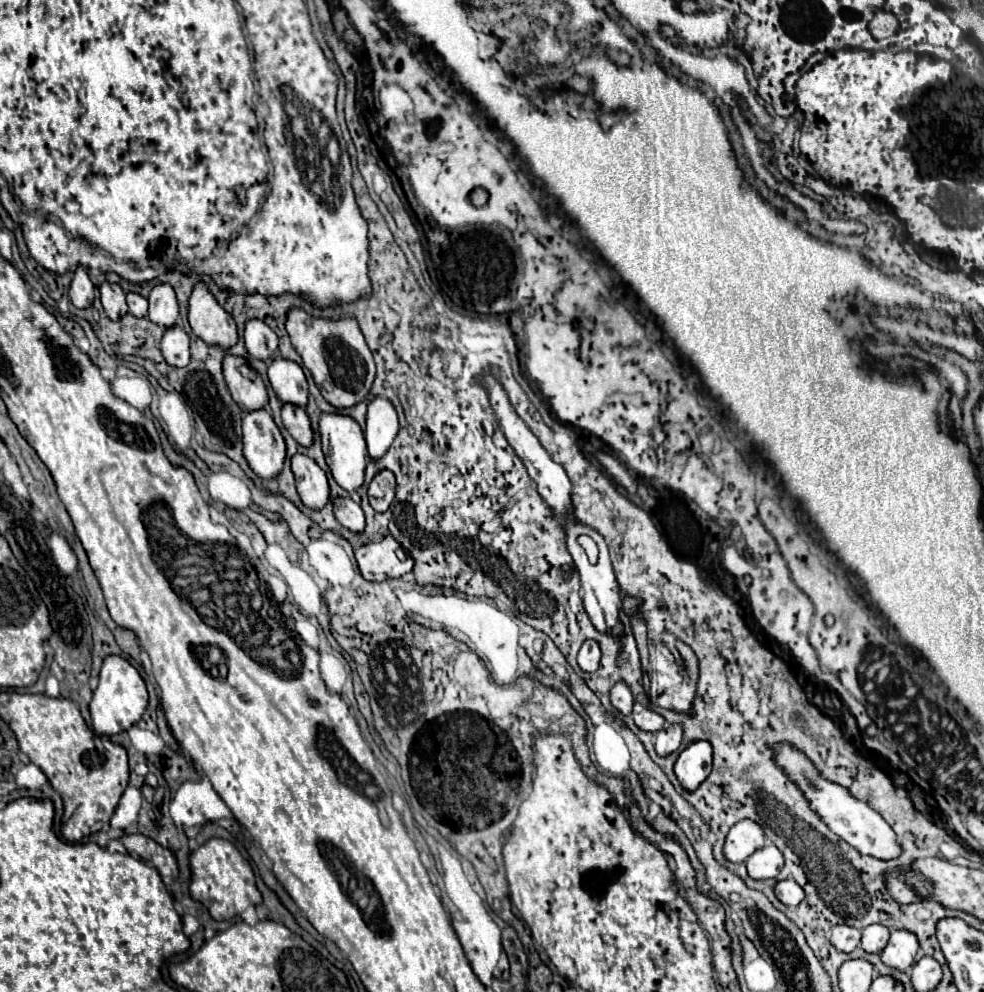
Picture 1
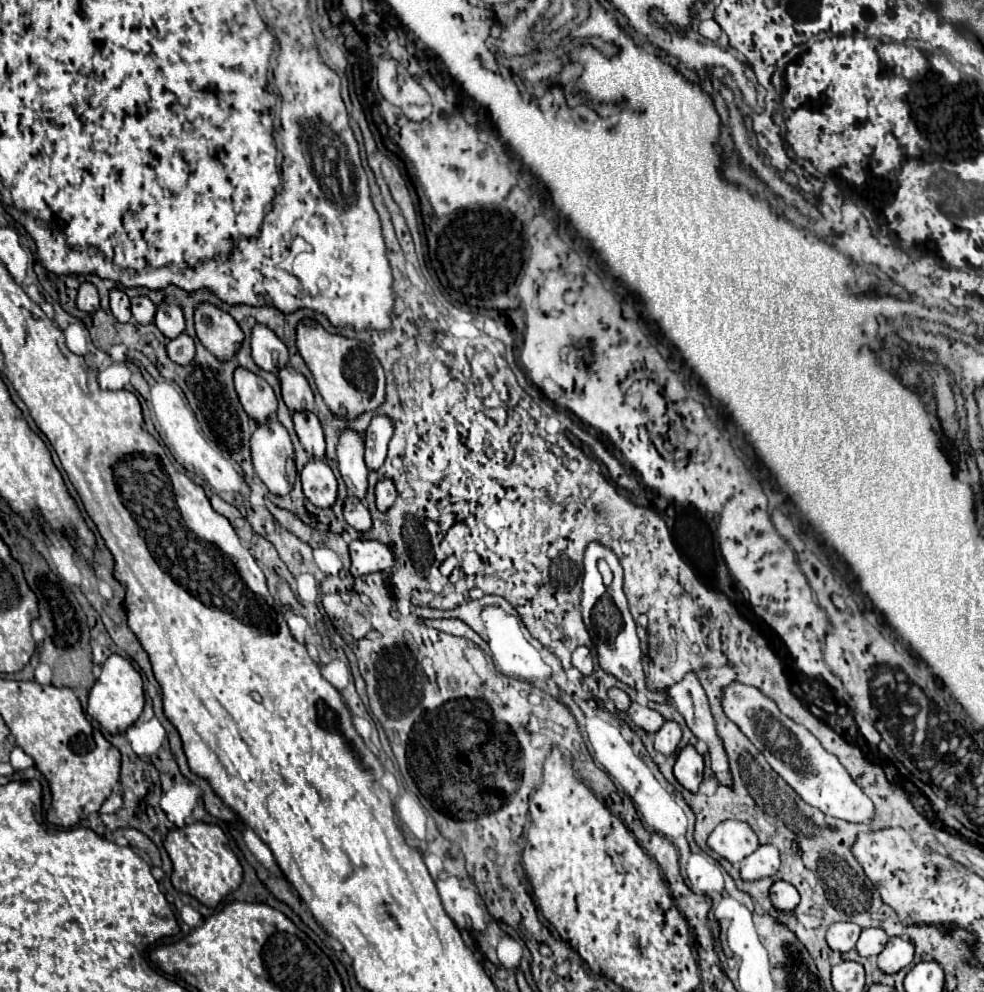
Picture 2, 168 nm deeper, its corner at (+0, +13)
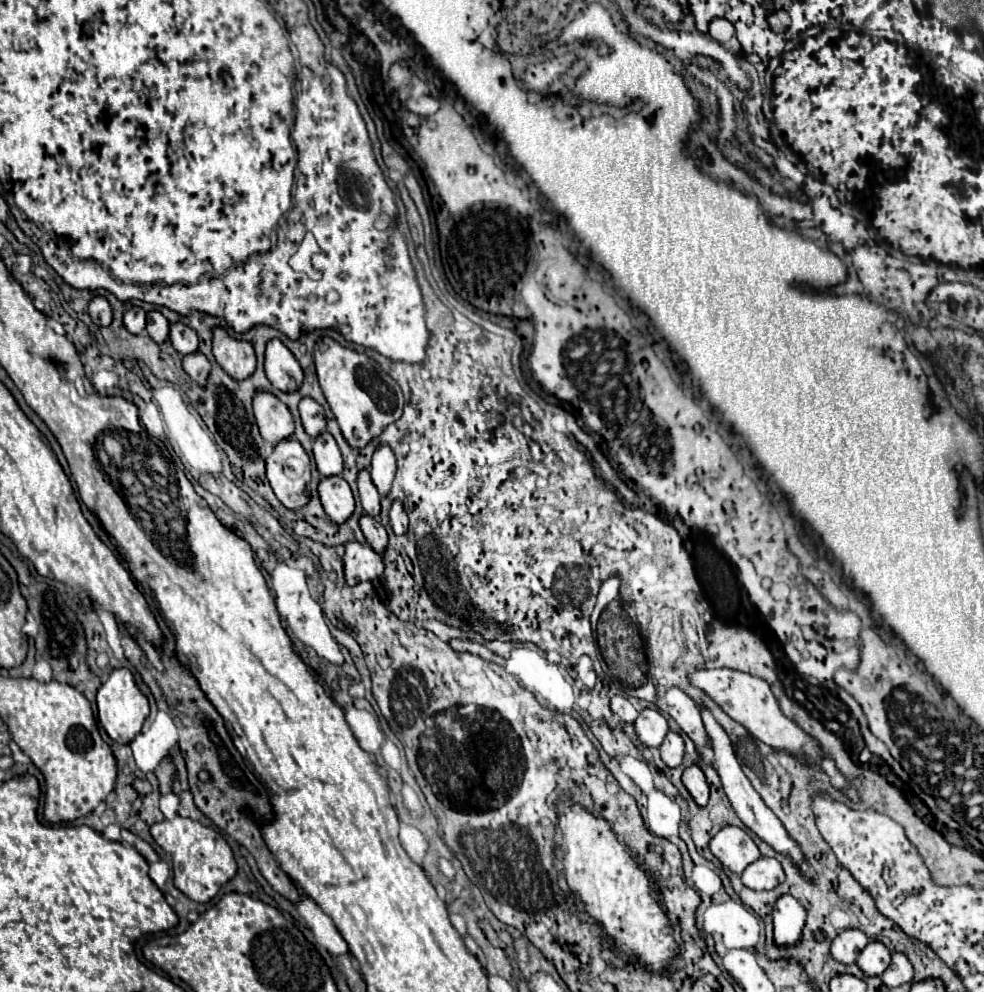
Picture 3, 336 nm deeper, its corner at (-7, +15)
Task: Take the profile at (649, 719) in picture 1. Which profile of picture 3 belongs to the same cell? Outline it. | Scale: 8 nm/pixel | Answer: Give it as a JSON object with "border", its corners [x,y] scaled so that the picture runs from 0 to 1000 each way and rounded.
{"border":[[[652,715],[644,729],[644,737],[654,753],[671,753],[679,739],[679,727],[667,715]]]}

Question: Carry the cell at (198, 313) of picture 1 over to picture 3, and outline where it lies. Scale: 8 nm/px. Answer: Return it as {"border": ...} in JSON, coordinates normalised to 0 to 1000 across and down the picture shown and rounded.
{"border":[[[217,332],[217,360],[222,368],[240,384],[252,382],[260,372],[260,358],[254,346],[234,342],[228,332]]]}

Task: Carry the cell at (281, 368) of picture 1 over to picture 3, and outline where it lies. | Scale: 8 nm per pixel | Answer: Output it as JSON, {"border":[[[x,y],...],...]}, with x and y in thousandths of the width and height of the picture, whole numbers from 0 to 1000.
{"border":[[[309,400],[305,404],[305,420],[307,420],[309,434],[313,436],[315,443],[321,443],[325,436],[331,434],[329,412],[321,404],[317,404],[315,400]]]}

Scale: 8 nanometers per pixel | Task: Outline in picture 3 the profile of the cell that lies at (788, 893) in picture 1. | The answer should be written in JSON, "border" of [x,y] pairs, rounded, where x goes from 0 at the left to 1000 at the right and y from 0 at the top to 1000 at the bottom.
{"border":[[[795,902],[785,916],[785,924],[787,924],[787,951],[797,955],[811,953],[819,930],[819,916],[805,902]]]}

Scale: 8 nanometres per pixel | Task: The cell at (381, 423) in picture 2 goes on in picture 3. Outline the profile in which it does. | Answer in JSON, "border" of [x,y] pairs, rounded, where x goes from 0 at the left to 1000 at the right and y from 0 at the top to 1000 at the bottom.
{"border":[[[392,449],[384,451],[380,461],[378,461],[376,481],[378,481],[378,487],[382,489],[382,493],[388,501],[392,501],[396,497],[400,477],[402,477],[402,461],[400,461],[398,453],[392,451]]]}

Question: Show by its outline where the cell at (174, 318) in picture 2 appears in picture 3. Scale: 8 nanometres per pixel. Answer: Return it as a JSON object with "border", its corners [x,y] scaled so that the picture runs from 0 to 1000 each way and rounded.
{"border":[[[185,326],[173,328],[173,346],[183,358],[193,358],[193,356],[201,354],[201,340],[199,340],[199,336],[193,330],[185,328]]]}

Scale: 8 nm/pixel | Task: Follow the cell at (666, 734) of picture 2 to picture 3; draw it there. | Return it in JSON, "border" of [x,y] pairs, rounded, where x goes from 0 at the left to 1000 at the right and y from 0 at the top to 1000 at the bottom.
{"border":[[[681,737],[675,745],[675,749],[671,751],[671,761],[673,767],[677,769],[677,773],[689,773],[693,769],[695,763],[695,747],[689,739]]]}

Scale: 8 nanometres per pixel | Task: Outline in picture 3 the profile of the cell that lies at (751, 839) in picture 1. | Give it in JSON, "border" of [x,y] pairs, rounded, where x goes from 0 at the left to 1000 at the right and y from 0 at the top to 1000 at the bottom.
{"border":[[[736,834],[722,848],[724,862],[744,880],[752,882],[762,870],[772,866],[772,858],[766,848],[752,834]]]}

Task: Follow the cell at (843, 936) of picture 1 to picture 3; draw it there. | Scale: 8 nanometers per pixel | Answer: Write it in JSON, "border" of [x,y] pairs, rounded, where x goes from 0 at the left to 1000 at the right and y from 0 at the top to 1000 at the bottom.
{"border":[[[860,936],[846,949],[843,961],[852,971],[866,973],[874,963],[874,959],[880,955],[880,951],[882,951],[882,945],[878,945],[874,936]]]}

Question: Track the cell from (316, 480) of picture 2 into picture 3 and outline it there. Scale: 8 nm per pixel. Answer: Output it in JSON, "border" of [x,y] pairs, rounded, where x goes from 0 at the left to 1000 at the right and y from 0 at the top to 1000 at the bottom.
{"border":[[[331,481],[325,485],[323,489],[323,497],[325,497],[325,505],[329,515],[333,517],[333,521],[348,529],[350,525],[354,525],[354,521],[360,517],[360,499],[356,489],[348,483],[348,481]]]}

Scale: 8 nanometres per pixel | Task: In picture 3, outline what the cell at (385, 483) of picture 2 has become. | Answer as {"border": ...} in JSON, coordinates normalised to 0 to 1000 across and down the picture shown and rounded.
{"border":[[[400,505],[398,507],[398,513],[396,513],[396,529],[398,529],[398,535],[402,539],[411,539],[415,535],[415,519],[409,511],[407,505]]]}

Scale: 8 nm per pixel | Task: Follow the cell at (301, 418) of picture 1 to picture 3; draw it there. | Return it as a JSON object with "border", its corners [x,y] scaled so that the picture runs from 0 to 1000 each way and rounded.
{"border":[[[329,434],[329,441],[321,441],[321,445],[319,445],[319,463],[321,463],[321,471],[323,471],[327,481],[346,479],[348,473],[350,473],[346,453],[343,453],[339,441],[333,434]]]}

